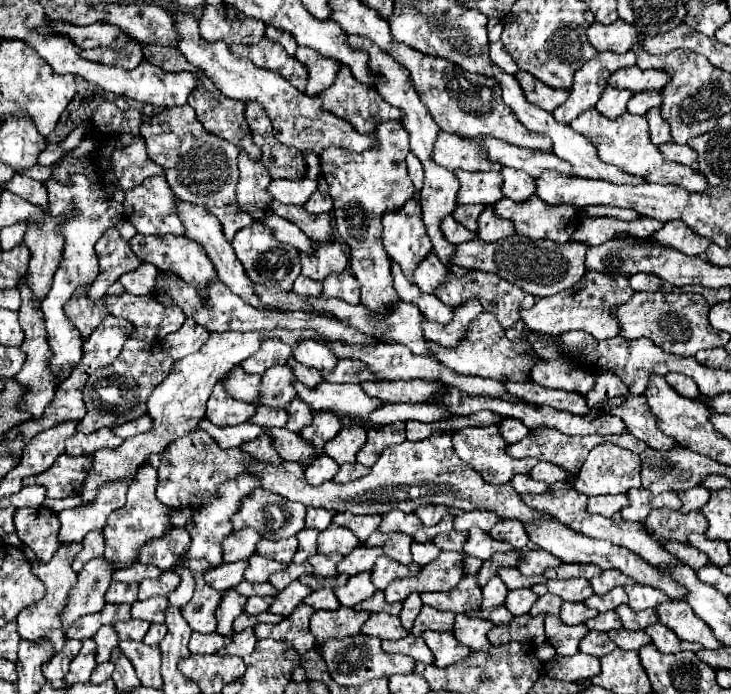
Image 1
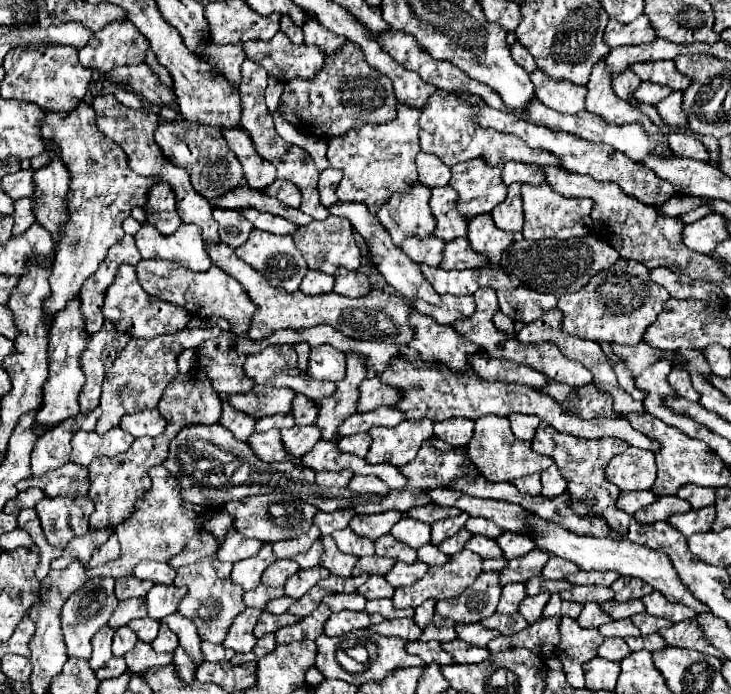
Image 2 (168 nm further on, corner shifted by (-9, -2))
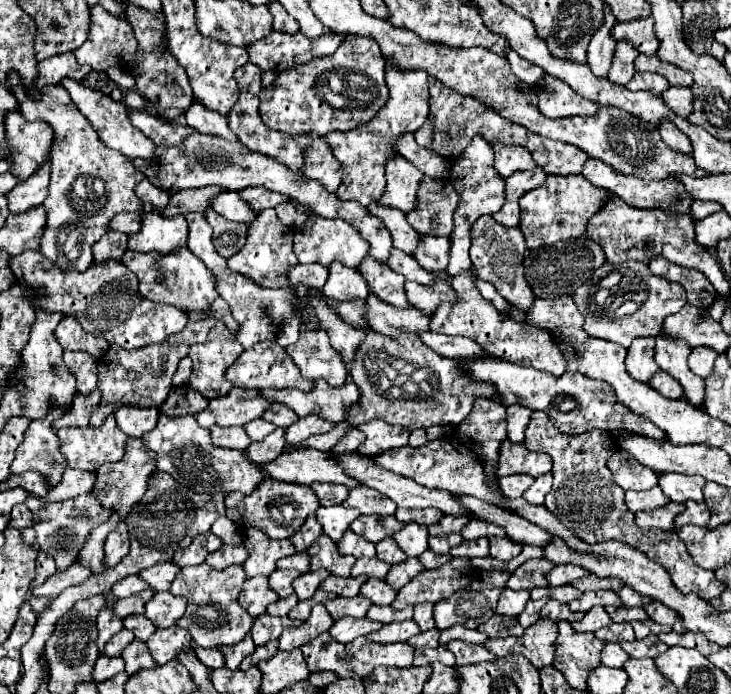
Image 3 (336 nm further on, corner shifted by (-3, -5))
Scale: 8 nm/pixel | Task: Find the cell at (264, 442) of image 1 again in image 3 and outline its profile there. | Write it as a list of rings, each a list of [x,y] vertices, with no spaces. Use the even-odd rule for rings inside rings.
[[[309,414],[307,418],[299,418],[295,424],[291,424],[287,428],[287,442],[289,442],[289,446],[295,446],[297,442],[303,442],[305,438],[309,438],[313,434],[329,432],[333,426],[335,426],[333,422],[327,422],[317,414]]]

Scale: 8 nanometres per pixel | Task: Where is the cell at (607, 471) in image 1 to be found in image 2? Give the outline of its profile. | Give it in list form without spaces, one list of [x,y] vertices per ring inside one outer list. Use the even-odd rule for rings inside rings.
[[[627,447],[615,455],[605,467],[605,479],[621,491],[647,491],[655,483],[655,457],[653,451]]]

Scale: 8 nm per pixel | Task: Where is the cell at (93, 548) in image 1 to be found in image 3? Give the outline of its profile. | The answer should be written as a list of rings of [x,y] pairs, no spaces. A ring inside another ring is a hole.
[[[123,520],[117,522],[117,528],[105,540],[105,564],[117,566],[129,554],[129,534]]]

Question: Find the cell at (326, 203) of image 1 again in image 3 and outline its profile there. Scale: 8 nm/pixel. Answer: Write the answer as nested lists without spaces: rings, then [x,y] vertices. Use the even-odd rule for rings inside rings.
[[[311,132],[309,136],[313,138],[313,142],[309,148],[303,150],[303,170],[305,170],[303,174],[313,180],[319,180],[329,192],[337,192],[343,178],[343,168],[333,156],[325,138]]]

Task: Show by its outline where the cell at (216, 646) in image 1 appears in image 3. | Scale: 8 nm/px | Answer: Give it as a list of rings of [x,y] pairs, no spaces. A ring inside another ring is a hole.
[[[197,646],[195,648],[195,654],[197,654],[197,658],[199,658],[199,662],[203,662],[205,666],[209,666],[209,668],[221,668],[223,666],[223,654],[221,654],[221,650],[219,648],[211,648],[211,650],[207,650],[207,648],[201,648],[201,646]]]

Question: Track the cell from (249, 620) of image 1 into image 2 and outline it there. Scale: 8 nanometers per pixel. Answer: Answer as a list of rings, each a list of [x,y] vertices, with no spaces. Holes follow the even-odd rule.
[[[263,611],[261,613],[261,617],[259,617],[259,621],[257,621],[257,625],[255,625],[255,637],[261,637],[261,635],[265,635],[265,633],[273,633],[273,631],[277,631],[279,627],[283,627],[283,625],[293,625],[293,623],[297,623],[299,619],[295,617],[295,615],[289,615],[289,613],[283,613],[283,615],[271,615],[271,613],[267,613],[267,611]]]

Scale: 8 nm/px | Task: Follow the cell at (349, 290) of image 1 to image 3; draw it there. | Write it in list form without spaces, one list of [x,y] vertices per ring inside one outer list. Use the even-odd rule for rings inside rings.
[[[333,262],[329,266],[329,278],[323,286],[323,294],[331,300],[365,300],[369,296],[369,286],[361,278],[357,268],[343,266],[341,262]]]

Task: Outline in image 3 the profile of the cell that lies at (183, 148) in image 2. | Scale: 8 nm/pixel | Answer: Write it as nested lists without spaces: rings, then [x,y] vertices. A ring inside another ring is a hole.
[[[129,110],[129,120],[149,140],[153,140],[159,146],[177,146],[177,142],[183,142],[189,136],[189,130],[191,130],[191,126],[165,122],[157,116],[149,114],[147,110]]]

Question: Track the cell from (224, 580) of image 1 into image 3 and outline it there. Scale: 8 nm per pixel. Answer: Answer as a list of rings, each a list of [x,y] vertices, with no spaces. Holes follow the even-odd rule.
[[[247,528],[243,532],[243,546],[249,550],[249,558],[243,564],[247,578],[259,574],[269,576],[275,570],[279,558],[295,554],[291,540],[271,540],[265,532],[257,528]]]

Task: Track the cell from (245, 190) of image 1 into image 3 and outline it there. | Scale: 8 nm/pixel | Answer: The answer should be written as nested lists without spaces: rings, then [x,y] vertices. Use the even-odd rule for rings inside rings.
[[[199,100],[191,104],[185,116],[187,116],[187,124],[199,132],[217,134],[221,138],[233,138],[233,132],[227,126],[227,118],[221,118],[221,114],[213,114],[213,110],[207,110]]]

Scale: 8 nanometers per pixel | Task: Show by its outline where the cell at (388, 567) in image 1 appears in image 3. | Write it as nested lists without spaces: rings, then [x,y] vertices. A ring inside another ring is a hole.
[[[407,558],[405,562],[397,564],[397,566],[391,566],[385,582],[395,588],[395,590],[401,590],[407,582],[411,582],[421,570],[425,570],[425,566],[421,566],[419,558]]]

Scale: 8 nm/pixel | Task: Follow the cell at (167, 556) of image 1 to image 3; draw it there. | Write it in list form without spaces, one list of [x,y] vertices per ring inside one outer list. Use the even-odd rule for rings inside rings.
[[[211,532],[209,534],[201,534],[201,536],[193,538],[193,542],[191,542],[189,548],[177,550],[177,554],[173,556],[173,562],[177,566],[181,566],[181,568],[183,566],[191,566],[191,564],[203,564],[205,558],[207,558],[207,554],[219,550],[221,544],[223,542],[215,534],[211,534]]]

